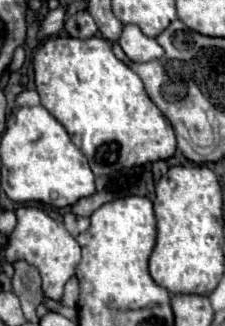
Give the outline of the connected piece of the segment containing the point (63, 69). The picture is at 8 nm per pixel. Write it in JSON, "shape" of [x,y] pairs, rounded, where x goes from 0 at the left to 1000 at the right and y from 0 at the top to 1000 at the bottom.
{"shape":[[[218,117],[156,166],[147,209],[182,313],[387,479],[422,540],[751,491],[778,472],[751,368],[671,313],[627,239],[511,178],[467,117]]]}

